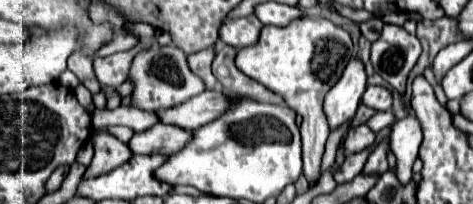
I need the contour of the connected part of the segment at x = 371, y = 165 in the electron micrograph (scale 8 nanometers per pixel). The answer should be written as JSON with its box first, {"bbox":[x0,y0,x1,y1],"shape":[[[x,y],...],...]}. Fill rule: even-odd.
{"bbox":[362,140,390,176],"shape":[[[384,140],[380,146],[376,146],[376,150],[368,156],[362,176],[380,176],[386,170],[390,170],[388,160],[386,160],[386,150],[388,150],[388,140]]]}

